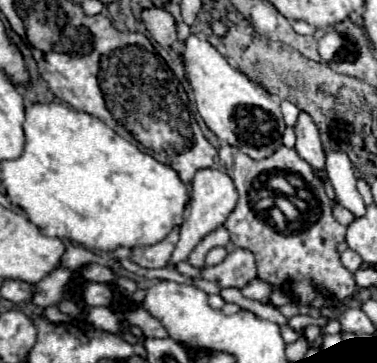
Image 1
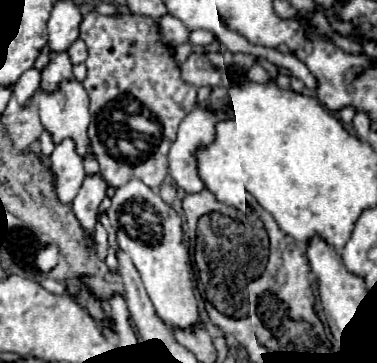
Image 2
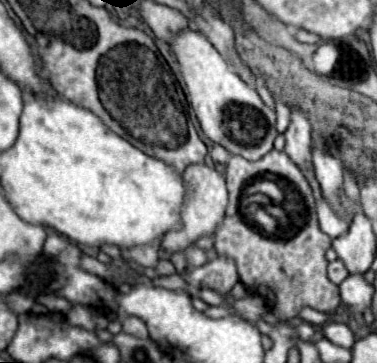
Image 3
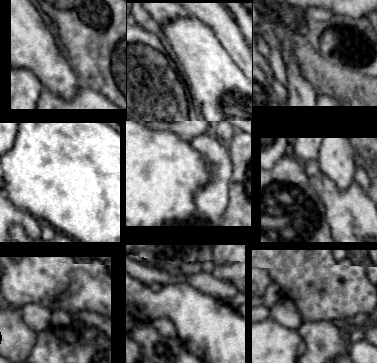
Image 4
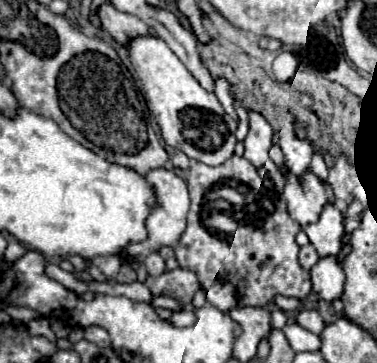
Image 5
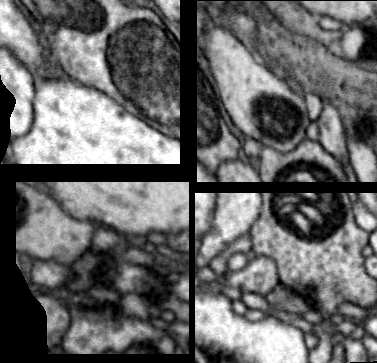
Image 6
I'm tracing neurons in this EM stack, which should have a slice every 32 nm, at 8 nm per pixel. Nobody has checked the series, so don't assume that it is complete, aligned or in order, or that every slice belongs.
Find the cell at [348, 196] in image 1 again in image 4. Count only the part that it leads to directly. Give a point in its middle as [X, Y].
[337, 154]

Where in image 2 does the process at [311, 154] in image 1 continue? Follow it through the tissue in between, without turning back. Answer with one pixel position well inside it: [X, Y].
[85, 206]

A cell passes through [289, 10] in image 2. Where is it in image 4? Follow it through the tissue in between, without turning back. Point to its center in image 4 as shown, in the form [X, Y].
[163, 327]

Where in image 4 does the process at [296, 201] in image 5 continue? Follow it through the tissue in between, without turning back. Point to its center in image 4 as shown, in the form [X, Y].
[353, 219]

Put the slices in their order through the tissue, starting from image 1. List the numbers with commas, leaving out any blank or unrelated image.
1, 6, 3, 5, 2, 4

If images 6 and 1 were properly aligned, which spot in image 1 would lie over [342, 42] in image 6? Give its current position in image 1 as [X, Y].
[316, 47]

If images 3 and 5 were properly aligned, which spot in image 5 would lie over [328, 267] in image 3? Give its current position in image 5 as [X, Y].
[298, 253]

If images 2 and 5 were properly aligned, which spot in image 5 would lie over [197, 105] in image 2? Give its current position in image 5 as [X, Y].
[173, 252]

